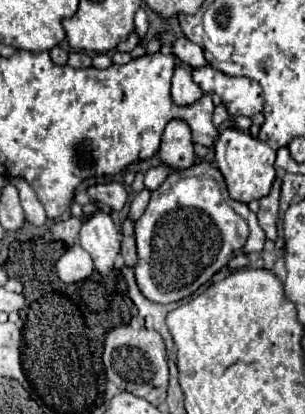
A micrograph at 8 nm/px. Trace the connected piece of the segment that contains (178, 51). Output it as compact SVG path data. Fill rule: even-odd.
M178 38L172 46L172 54L178 56L182 62L190 64L192 68L198 68L198 66L206 66L206 58L202 54L202 48L194 42L190 42L188 38Z

